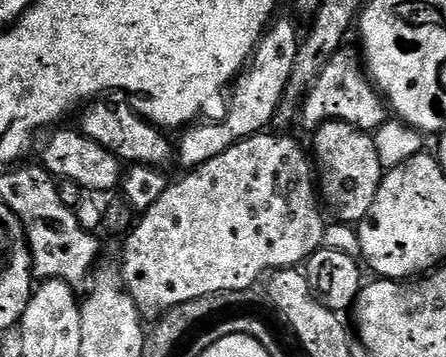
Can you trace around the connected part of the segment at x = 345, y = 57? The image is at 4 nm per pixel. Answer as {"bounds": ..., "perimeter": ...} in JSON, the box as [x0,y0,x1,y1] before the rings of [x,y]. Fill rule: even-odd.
{"bounds":[299,48,387,132],"perimeter":[[[343,48],[319,72],[315,84],[309,89],[299,107],[299,122],[309,132],[314,132],[327,121],[345,121],[357,129],[372,132],[387,121],[387,103],[378,94],[376,86],[369,81],[369,75],[363,69],[362,59],[356,49]]]}

